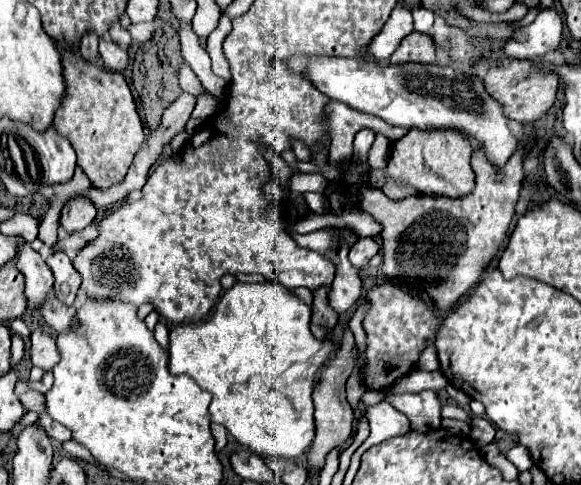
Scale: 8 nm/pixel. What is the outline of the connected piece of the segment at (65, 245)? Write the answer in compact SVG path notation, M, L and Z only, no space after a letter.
M74 233L72 237L68 237L68 239L64 239L64 241L56 241L54 249L70 249L70 253L74 253L74 251L78 251L82 245L84 245L84 239Z

